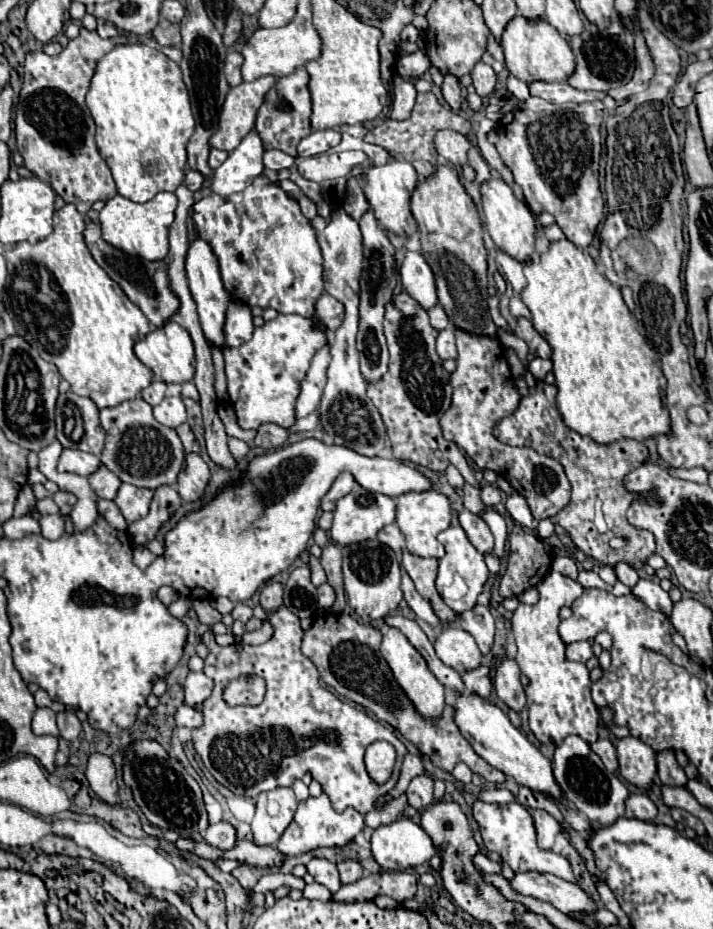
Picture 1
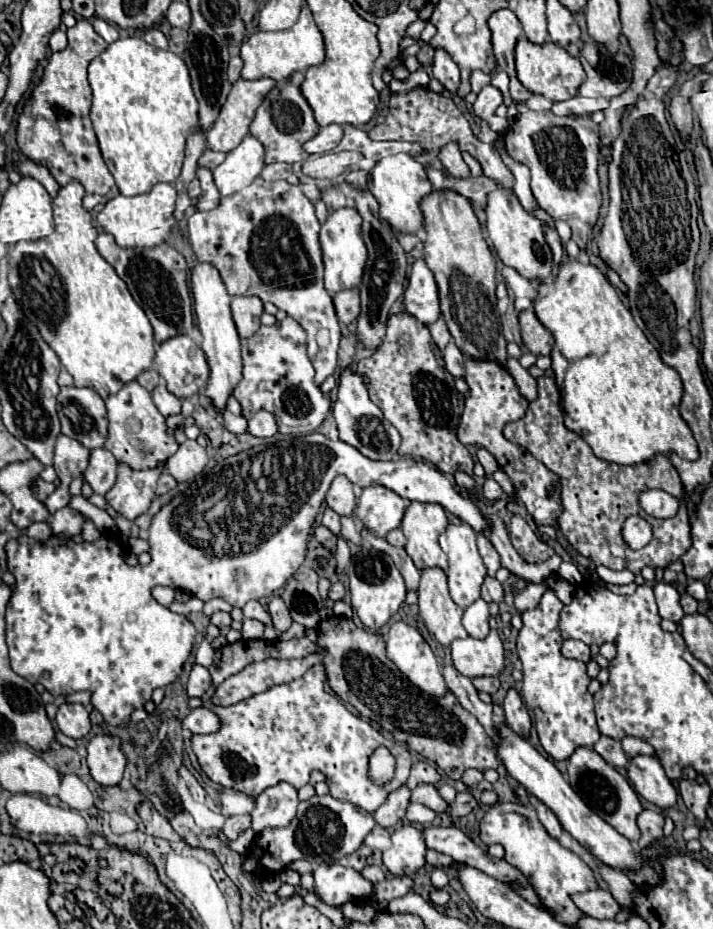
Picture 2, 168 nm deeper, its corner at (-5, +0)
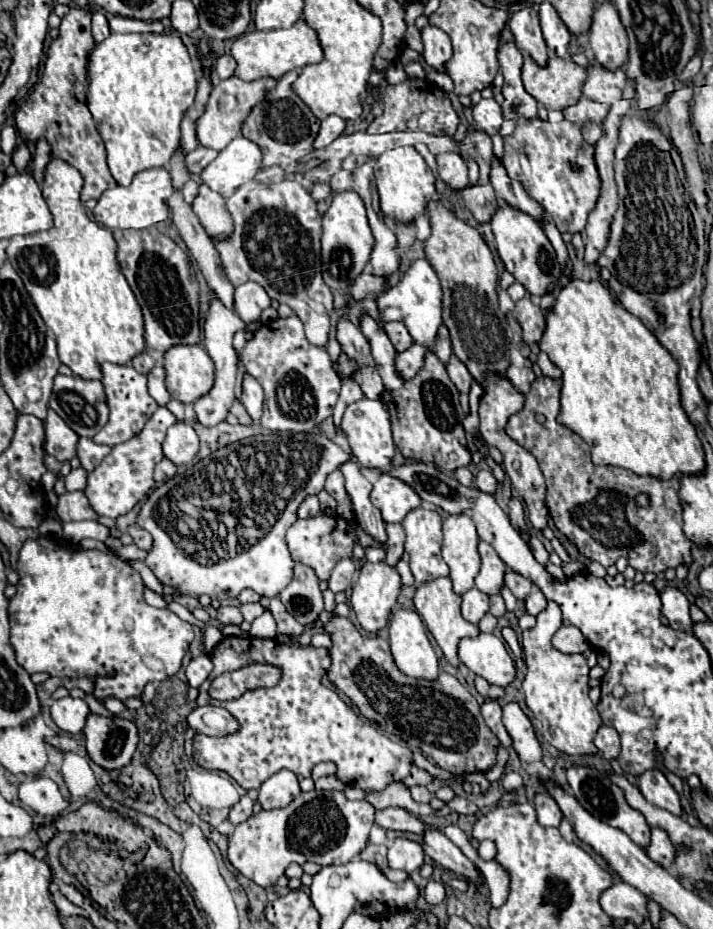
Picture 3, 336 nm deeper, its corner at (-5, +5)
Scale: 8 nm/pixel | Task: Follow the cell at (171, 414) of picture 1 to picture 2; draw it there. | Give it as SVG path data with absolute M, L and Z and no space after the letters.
M159 384L153 390L153 402L157 406L157 410L167 418L171 414L179 414L181 412L181 398L177 398L175 394L171 394L163 384Z

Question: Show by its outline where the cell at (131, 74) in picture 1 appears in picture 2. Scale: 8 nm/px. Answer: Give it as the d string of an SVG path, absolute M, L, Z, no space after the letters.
M141 36L119 38L117 42L109 44L101 56L91 60L89 84L93 88L91 122L99 140L101 154L117 182L119 192L123 196L137 196L149 194L151 186L159 182L173 184L179 178L179 170L183 166L185 142L191 136L191 130L199 124L197 98L191 90L185 62L171 50L161 50L147 44Z

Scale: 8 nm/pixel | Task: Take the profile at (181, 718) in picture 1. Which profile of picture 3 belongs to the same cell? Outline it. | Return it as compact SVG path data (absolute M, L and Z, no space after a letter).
M213 705L197 707L187 717L187 721L189 721L189 727L193 727L195 731L199 731L203 735L211 735L211 737L231 735L239 729L239 723L235 721L235 717L227 709L213 707Z

